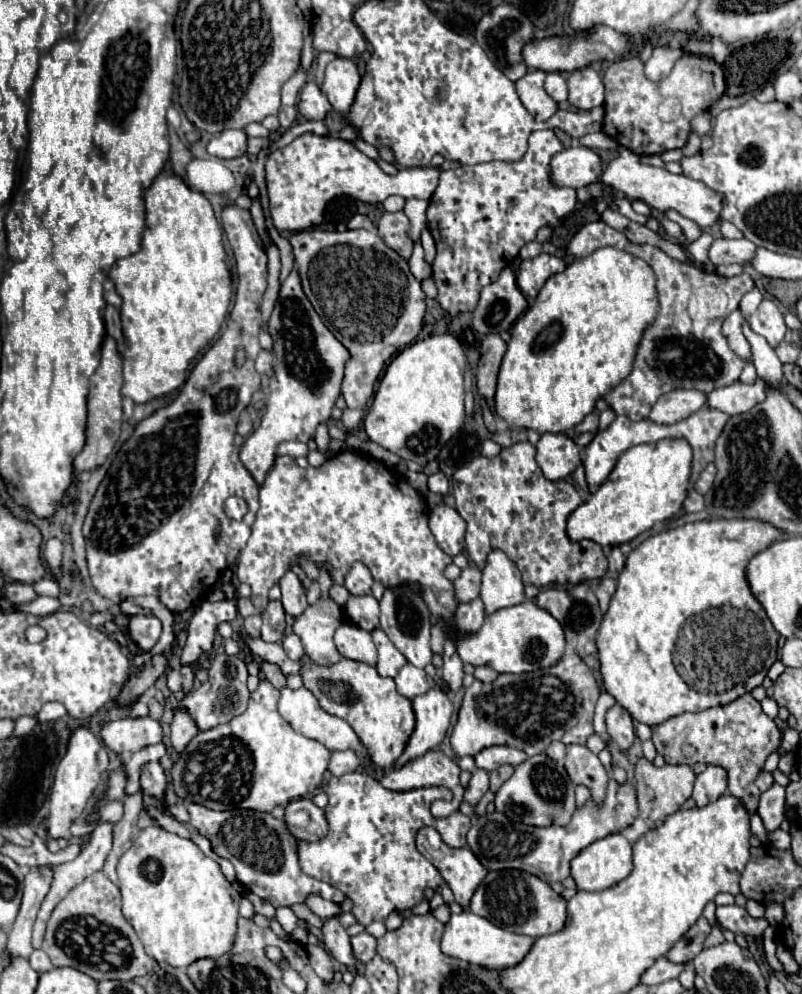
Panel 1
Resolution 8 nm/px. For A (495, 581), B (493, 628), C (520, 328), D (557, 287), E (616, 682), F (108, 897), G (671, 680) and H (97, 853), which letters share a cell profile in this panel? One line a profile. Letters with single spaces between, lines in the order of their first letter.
A
B
C D
E G
F
H

